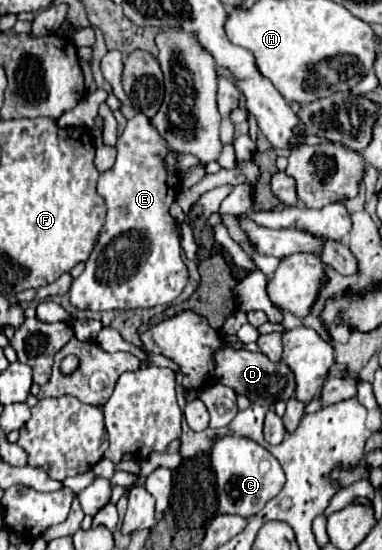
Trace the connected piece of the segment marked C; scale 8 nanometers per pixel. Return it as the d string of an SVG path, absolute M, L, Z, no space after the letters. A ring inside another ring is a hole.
M241 435L217 437L211 445L209 457L217 477L217 495L221 513L235 513L243 517L255 515L283 487L283 469L279 467L279 461L249 437Z

